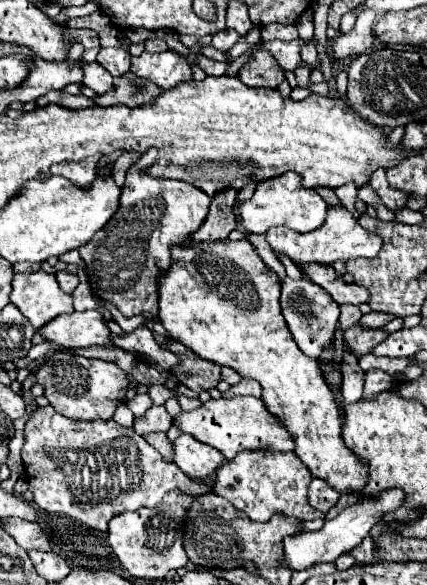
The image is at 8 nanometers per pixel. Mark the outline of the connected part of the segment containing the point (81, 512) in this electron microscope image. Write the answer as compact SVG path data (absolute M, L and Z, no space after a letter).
M38 407L30 421L24 427L24 447L22 447L24 471L34 493L34 503L56 515L68 515L80 523L90 527L108 527L108 521L130 509L130 507L156 507L168 491L184 491L188 495L208 493L210 487L204 483L196 483L190 477L182 475L182 471L174 463L164 463L162 455L150 447L142 435L134 433L132 427L122 427L116 421L80 421L58 415L54 407Z

